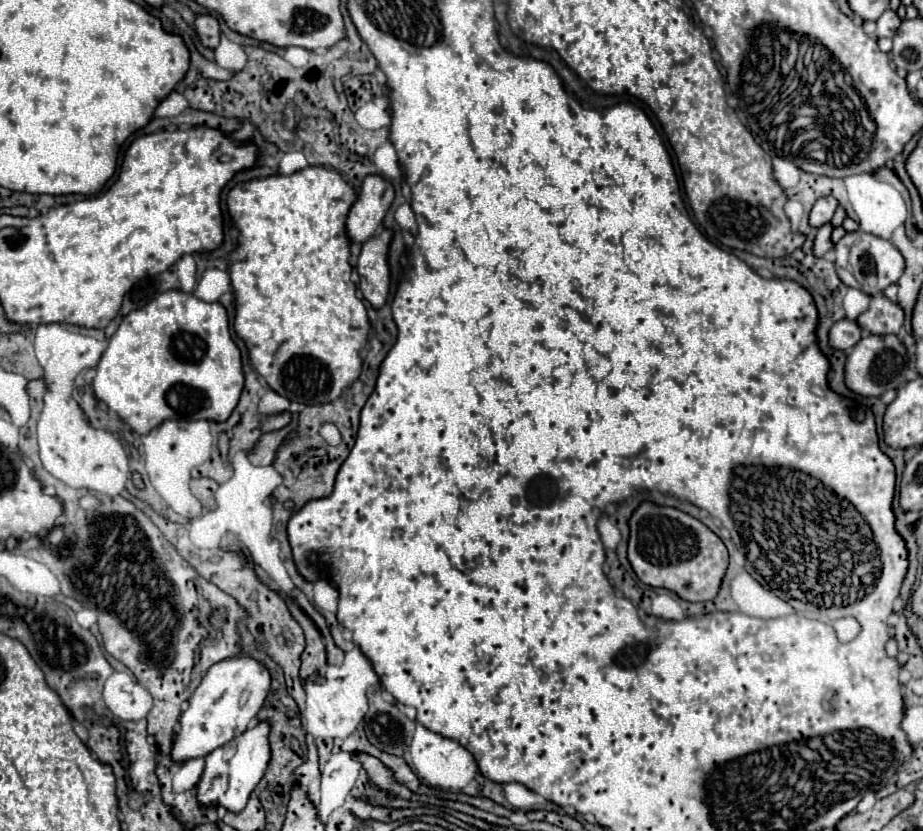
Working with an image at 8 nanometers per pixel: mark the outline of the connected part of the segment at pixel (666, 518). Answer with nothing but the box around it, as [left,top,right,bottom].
[627,502,729,602]

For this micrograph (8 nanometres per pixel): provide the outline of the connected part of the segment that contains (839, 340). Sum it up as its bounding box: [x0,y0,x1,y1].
[829,320,861,350]

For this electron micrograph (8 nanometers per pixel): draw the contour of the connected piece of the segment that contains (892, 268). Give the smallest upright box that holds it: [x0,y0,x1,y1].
[849,230,905,296]

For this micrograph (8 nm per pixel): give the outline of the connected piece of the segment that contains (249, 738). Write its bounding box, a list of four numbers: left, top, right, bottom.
[195,722,271,812]

